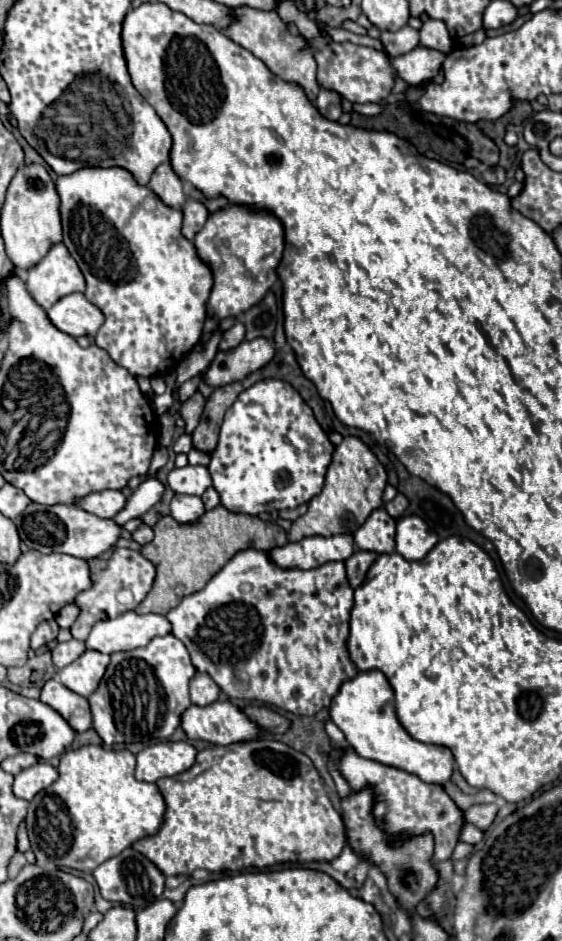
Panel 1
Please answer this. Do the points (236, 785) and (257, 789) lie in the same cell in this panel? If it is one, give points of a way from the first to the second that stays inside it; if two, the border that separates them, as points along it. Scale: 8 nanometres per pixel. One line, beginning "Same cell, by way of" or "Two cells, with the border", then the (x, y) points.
Same cell, by way of (246, 788)

